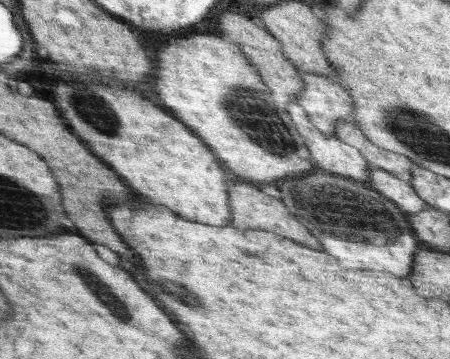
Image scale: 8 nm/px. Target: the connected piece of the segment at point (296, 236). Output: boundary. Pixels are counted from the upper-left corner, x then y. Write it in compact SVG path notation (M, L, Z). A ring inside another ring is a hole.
M235 181L231 185L227 185L227 193L229 193L229 207L231 207L231 225L233 227L239 227L239 229L263 229L263 231L273 231L277 235L283 235L291 241L297 241L297 243L303 243L305 247L311 247L311 249L317 249L317 251L323 251L321 243L311 235L307 233L307 229L295 221L295 217L291 213L287 213L285 205L273 197L261 192L257 185L251 185L247 181Z

